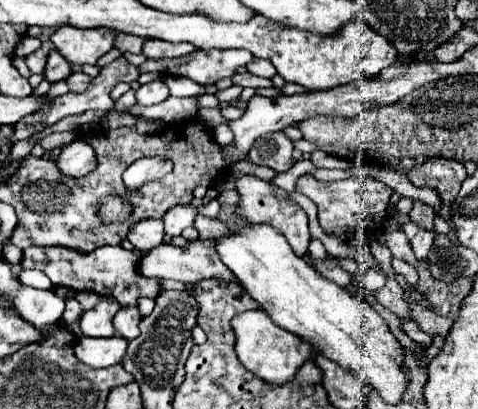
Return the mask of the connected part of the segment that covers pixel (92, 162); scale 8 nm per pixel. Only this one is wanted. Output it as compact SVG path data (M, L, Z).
M74 140L72 144L62 148L62 154L58 156L56 166L64 176L82 178L96 168L96 152L84 140Z

